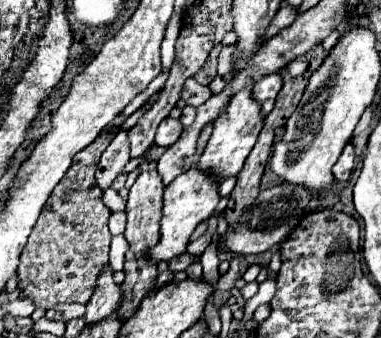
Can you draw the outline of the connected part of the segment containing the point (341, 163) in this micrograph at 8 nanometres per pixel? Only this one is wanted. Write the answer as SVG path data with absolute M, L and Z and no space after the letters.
M348 144L348 146L344 148L340 160L338 160L336 166L334 166L334 176L336 176L336 180L346 182L346 180L350 178L352 168L354 168L354 158L356 158L356 156L354 156L354 146Z

